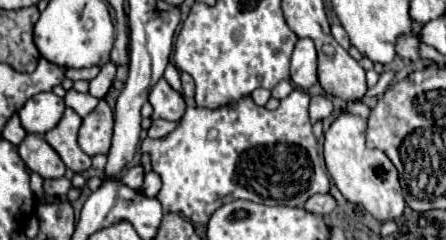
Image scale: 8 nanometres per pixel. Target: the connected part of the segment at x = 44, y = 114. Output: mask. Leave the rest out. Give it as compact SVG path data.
M41 92L27 100L17 114L27 134L45 134L59 122L63 110L65 102L59 96L55 96L53 92Z

